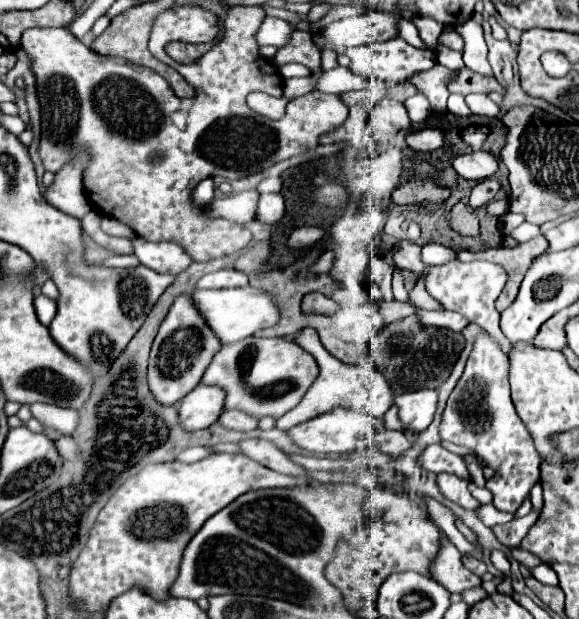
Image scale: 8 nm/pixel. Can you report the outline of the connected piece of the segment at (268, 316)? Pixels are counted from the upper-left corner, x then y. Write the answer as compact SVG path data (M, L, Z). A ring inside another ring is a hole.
M253 286L225 288L225 290L195 290L193 298L195 298L197 308L205 316L207 324L211 326L211 330L219 336L223 344L231 344L241 338L253 336L257 330L271 328L281 318L275 298L269 292L261 288L253 288Z

